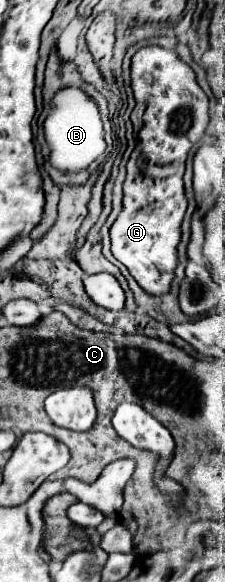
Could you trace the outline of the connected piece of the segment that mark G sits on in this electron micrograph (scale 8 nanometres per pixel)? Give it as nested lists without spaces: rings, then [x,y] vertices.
[[[161,46],[137,50],[131,62],[131,78],[137,102],[131,112],[135,148],[127,162],[123,210],[111,226],[111,252],[129,268],[145,292],[163,294],[173,280],[177,244],[181,240],[179,226],[187,210],[183,188],[185,158],[209,124],[209,98],[199,88],[195,72],[173,50]]]

